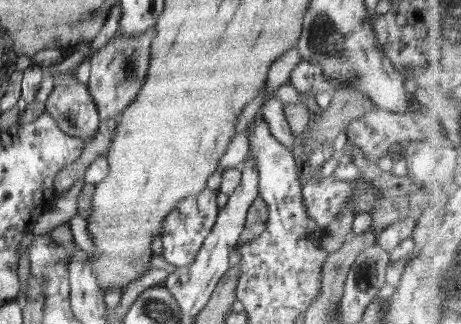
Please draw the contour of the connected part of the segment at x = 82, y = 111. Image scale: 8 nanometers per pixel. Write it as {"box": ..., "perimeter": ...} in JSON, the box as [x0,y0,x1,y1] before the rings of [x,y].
{"box":[45,70,100,145],"perimeter":[[[70,70],[55,76],[54,89],[45,104],[57,126],[82,138],[84,145],[96,136],[100,124],[97,106],[86,81],[78,80]]]}

